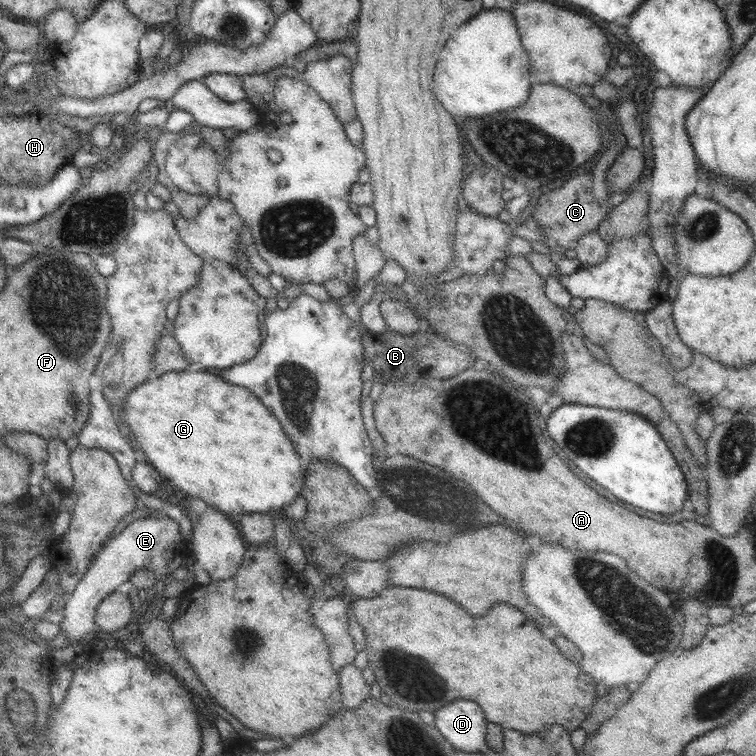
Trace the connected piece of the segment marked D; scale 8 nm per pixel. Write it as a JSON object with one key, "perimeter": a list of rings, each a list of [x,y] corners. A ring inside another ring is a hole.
{"perimeter":[[[455,700],[434,712],[435,728],[457,750],[476,753],[486,747],[486,723],[481,708],[471,700]]]}

